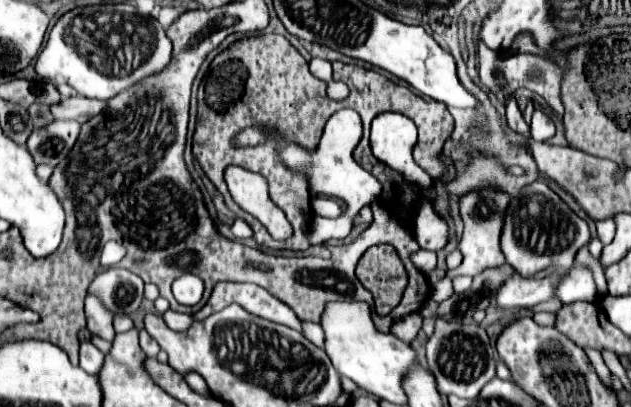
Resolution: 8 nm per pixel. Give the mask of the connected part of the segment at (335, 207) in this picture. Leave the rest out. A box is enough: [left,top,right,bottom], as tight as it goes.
[312,198,342,218]

